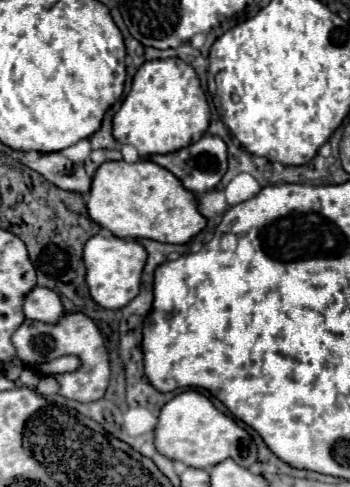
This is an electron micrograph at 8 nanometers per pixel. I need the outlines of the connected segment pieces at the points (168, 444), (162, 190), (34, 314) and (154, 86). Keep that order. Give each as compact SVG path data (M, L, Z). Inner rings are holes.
M196 390L176 394L164 404L154 430L154 444L160 454L170 460L180 460L192 468L210 468L226 458L248 468L256 462L256 444L244 428L240 428L230 416L218 412L214 404Z
M122 160L104 162L92 178L86 208L94 222L118 238L150 238L168 244L186 244L206 226L206 220L196 210L194 194L186 190L172 172L150 160L134 164Z
M32 288L28 296L24 296L24 316L30 320L56 322L64 314L62 302L50 288Z
M164 58L148 60L136 70L130 92L112 118L112 134L120 144L132 144L146 158L190 146L208 130L208 122L210 106L194 68L180 58Z

